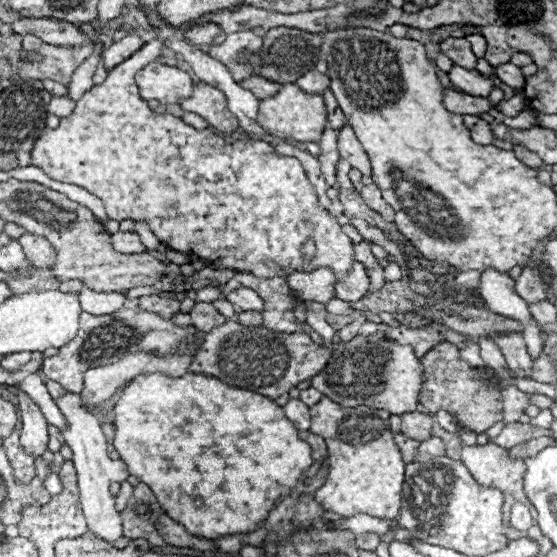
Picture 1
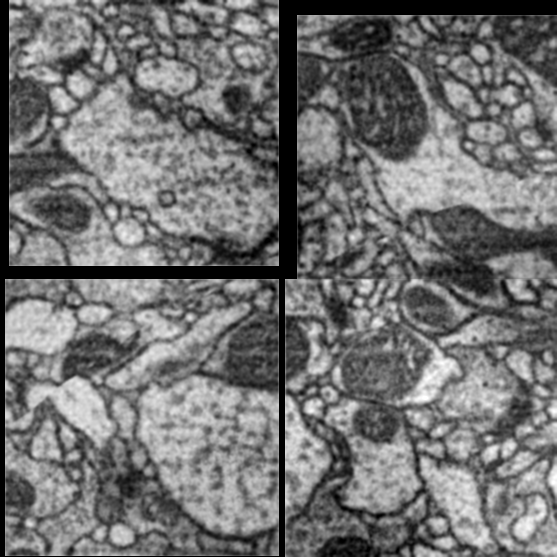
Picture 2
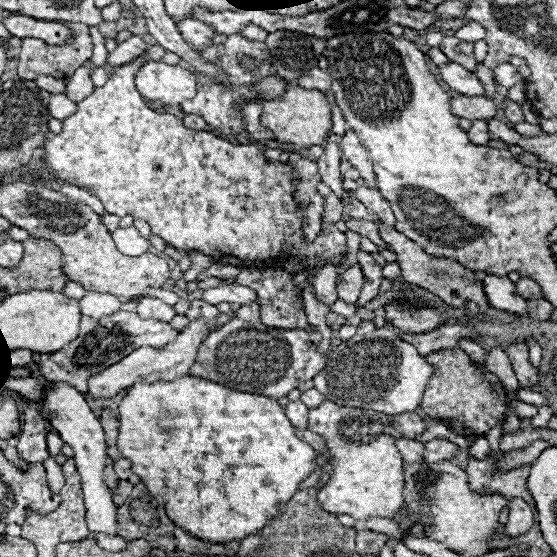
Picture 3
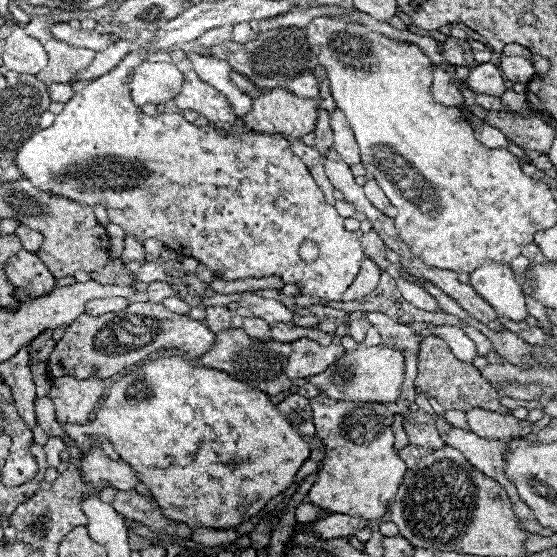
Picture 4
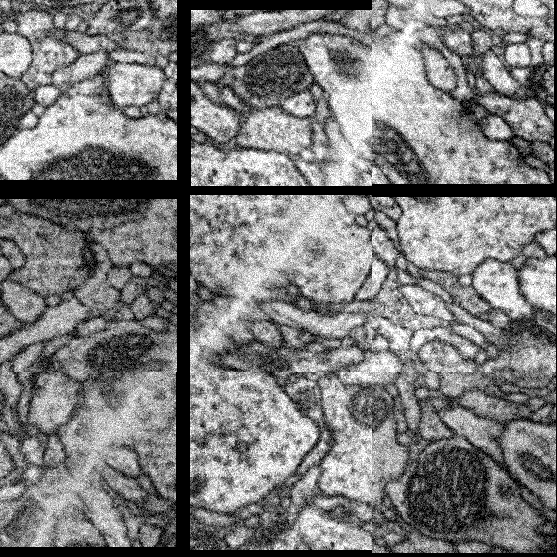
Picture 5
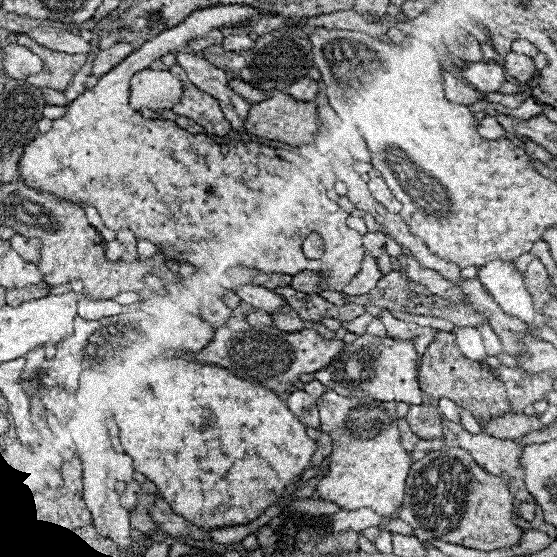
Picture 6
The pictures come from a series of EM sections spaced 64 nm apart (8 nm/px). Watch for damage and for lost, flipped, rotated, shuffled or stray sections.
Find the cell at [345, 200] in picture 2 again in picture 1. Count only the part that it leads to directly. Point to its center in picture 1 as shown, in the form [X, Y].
[329, 159]

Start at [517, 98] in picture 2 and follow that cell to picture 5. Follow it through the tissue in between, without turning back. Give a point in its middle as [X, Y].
[516, 56]

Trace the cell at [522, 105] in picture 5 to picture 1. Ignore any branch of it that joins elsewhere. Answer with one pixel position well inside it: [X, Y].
[556, 148]

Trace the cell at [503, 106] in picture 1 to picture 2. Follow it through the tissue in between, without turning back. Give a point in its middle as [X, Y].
[531, 139]

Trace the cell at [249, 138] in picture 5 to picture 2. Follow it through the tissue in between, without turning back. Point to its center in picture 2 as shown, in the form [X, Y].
[314, 140]

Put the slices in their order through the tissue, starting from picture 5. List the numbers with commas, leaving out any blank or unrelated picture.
5, 4, 6, 1, 3, 2

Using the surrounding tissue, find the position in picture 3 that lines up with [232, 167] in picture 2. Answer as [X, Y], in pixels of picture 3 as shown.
[233, 174]

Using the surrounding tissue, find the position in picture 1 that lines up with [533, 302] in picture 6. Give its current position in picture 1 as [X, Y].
[527, 308]

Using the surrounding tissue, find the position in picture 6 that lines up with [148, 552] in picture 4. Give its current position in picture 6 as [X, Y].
[154, 546]

